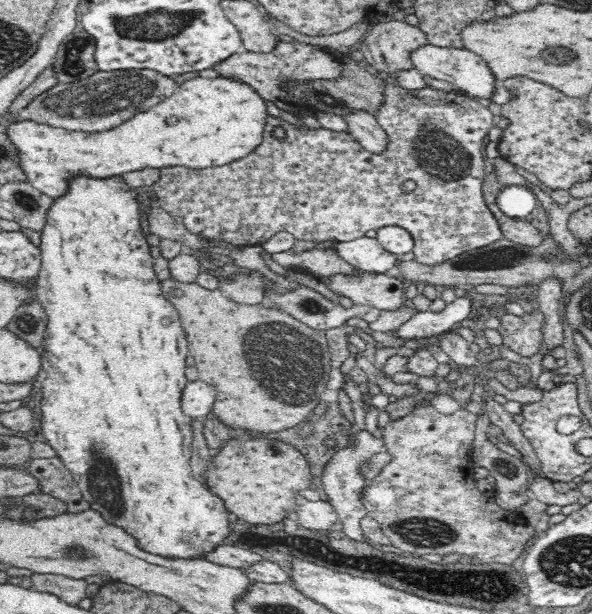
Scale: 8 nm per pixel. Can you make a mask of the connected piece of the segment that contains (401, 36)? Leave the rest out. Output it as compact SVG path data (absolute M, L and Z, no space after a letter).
M390 20L372 25L371 31L364 34L357 48L364 54L364 64L380 75L392 76L394 72L411 70L411 56L419 48L429 44L426 34L418 27L405 21Z

